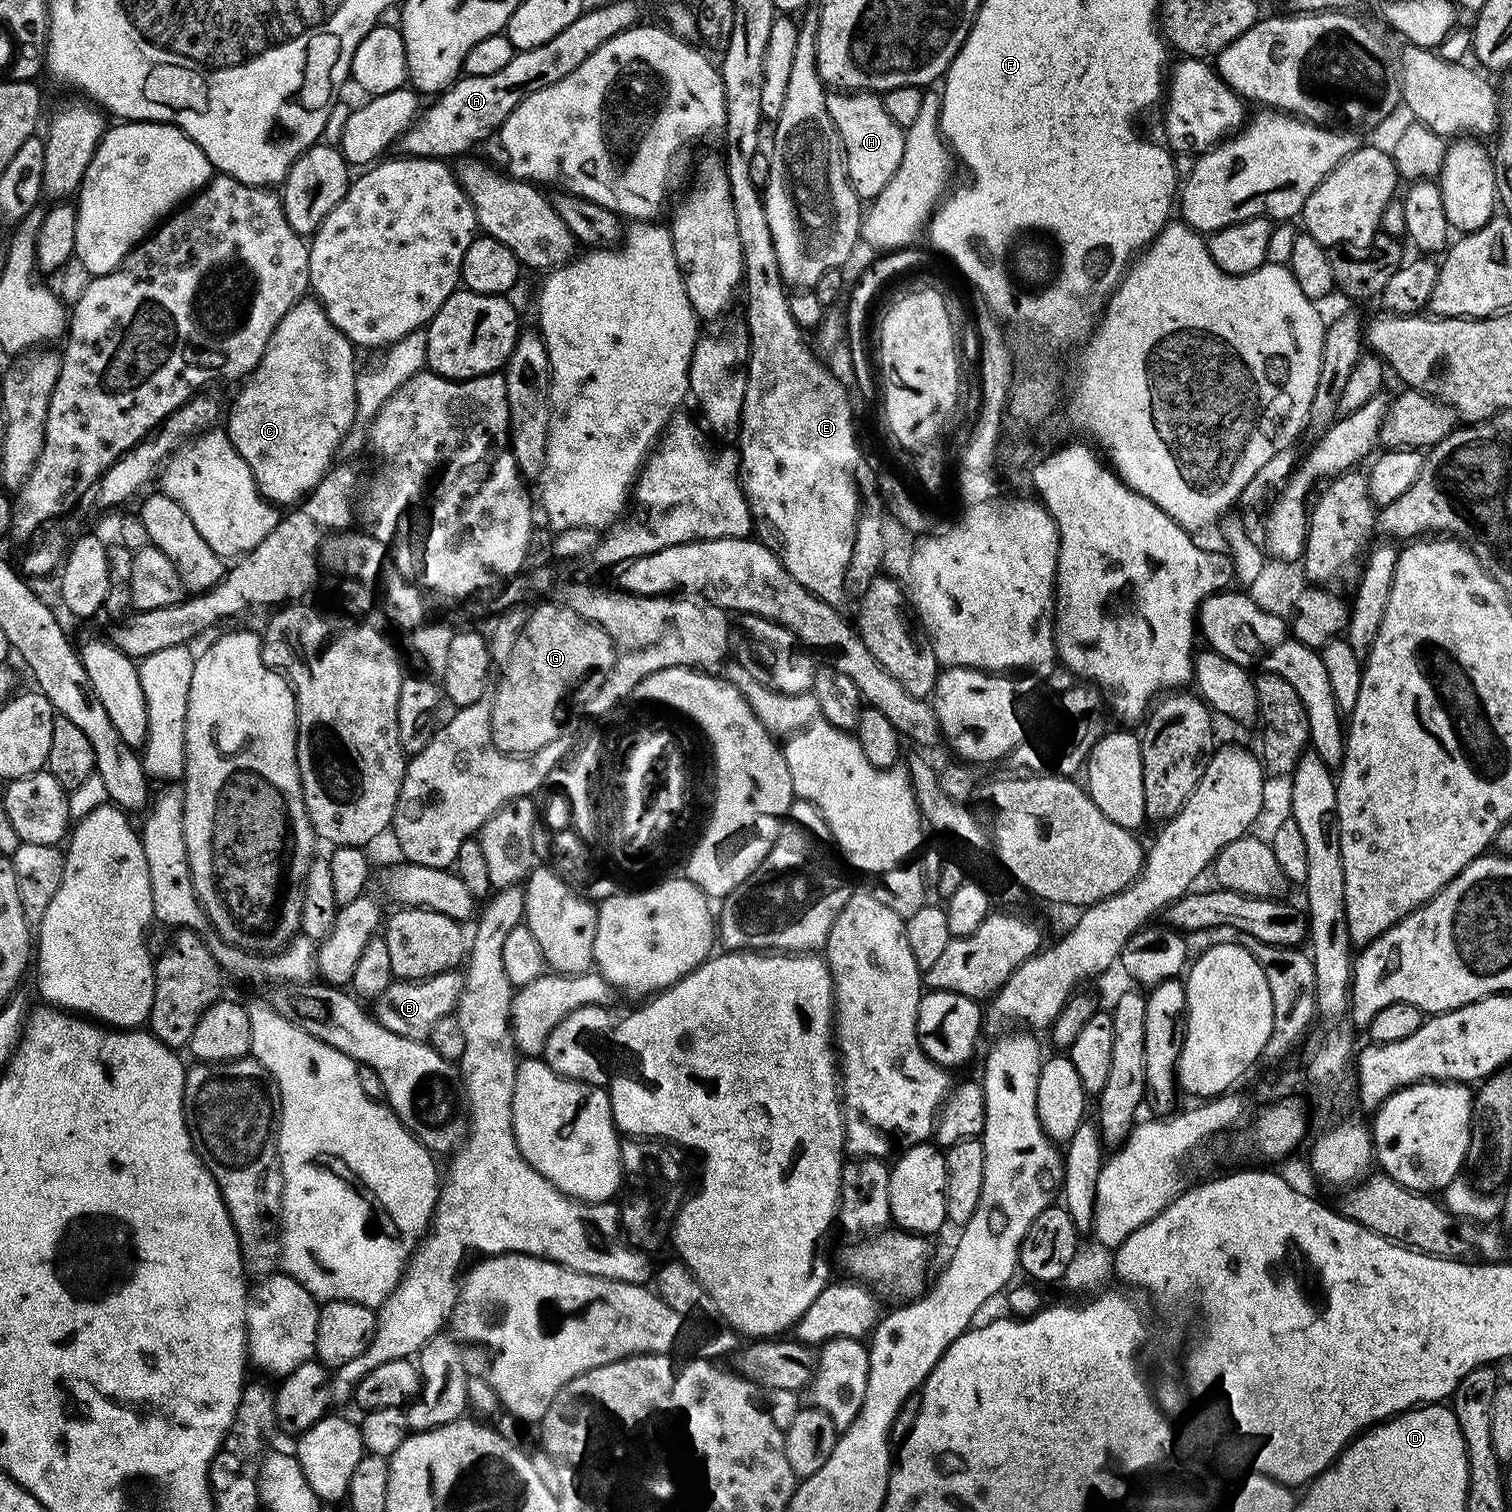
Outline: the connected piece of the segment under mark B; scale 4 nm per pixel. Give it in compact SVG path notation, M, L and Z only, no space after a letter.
M449 970L438 976L420 981L397 979L374 1001L376 1020L390 1030L390 1034L398 1034L402 1038L419 1040L429 1039L428 1035L447 1018L457 1011L460 995L464 990L464 979L459 971Z

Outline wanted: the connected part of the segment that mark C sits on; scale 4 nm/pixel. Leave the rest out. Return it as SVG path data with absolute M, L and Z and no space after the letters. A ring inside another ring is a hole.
M301 298L280 319L258 366L239 385L240 393L232 409L226 412L226 431L232 445L250 466L257 487L273 505L299 505L333 467L348 429L344 426L332 428L332 416L351 417L355 413L356 355L357 349L344 337L342 330L333 326L319 300Z

